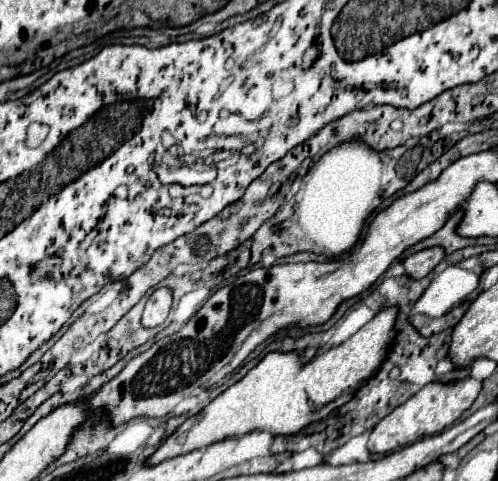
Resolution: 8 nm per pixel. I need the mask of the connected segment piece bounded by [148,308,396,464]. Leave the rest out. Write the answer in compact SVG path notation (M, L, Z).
M396 308L380 310L344 344L318 352L318 356L304 366L300 366L298 352L266 354L264 360L240 382L214 398L200 414L188 418L172 436L168 436L158 452L148 458L148 464L158 464L216 440L234 438L252 430L268 430L270 434L296 434L304 426L326 418L332 410L346 404L354 392L380 368L380 358L384 358L392 340L394 320Z

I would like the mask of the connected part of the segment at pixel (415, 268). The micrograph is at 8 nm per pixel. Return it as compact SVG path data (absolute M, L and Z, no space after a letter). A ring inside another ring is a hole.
M432 246L432 248L420 250L420 252L412 254L412 256L408 256L404 260L408 276L412 276L412 278L424 278L424 276L428 276L438 266L438 262L444 258L444 254L446 252L444 252L442 246Z

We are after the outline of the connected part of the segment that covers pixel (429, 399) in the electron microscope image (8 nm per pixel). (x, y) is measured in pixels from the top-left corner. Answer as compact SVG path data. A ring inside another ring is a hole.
M470 376L462 378L462 380L452 380L446 384L442 384L442 382L426 384L420 392L416 392L410 400L406 400L404 404L394 408L388 416L384 416L372 428L372 434L368 440L368 450L372 454L394 452L394 450L400 450L402 446L418 442L420 438L442 432L444 428L452 426L464 410L468 410L472 406L472 402L478 398L480 390L482 390L482 382L476 378L470 378Z

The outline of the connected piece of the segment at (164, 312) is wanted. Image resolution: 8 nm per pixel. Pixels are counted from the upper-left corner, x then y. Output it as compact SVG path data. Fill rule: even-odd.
M156 288L146 302L146 308L142 314L142 324L146 328L160 326L166 320L170 308L172 308L172 290L170 288Z

